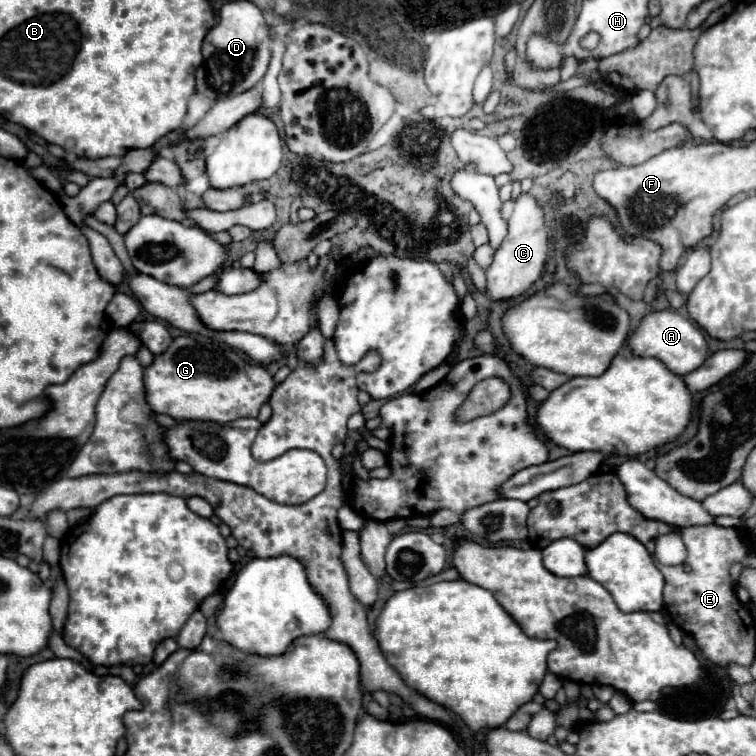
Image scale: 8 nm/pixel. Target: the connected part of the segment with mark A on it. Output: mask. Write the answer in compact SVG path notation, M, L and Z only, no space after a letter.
M672 308L652 310L646 316L642 316L638 322L638 328L628 336L626 344L634 356L656 358L656 360L664 362L666 368L670 368L670 372L674 372L678 376L684 376L684 374L700 368L704 364L704 360L710 356L702 330Z

